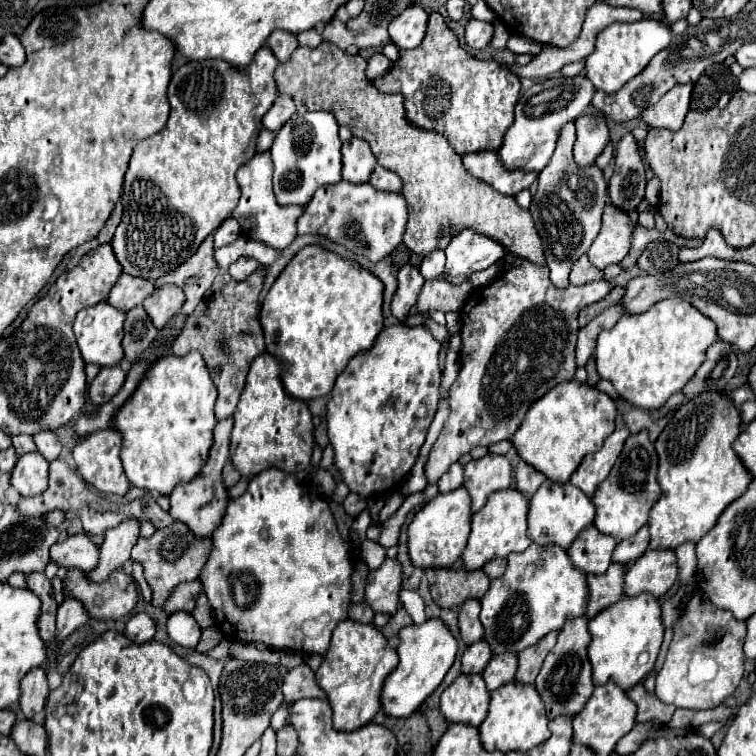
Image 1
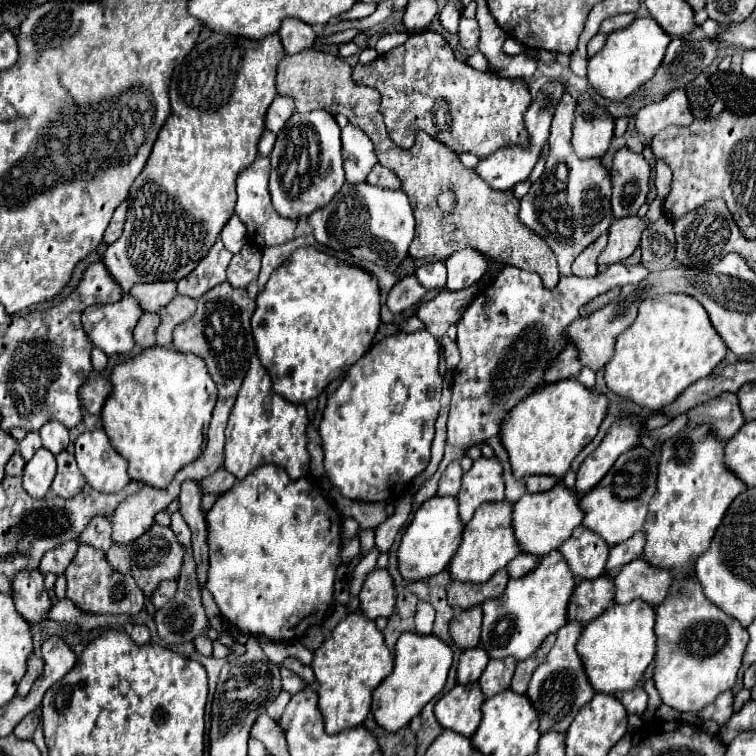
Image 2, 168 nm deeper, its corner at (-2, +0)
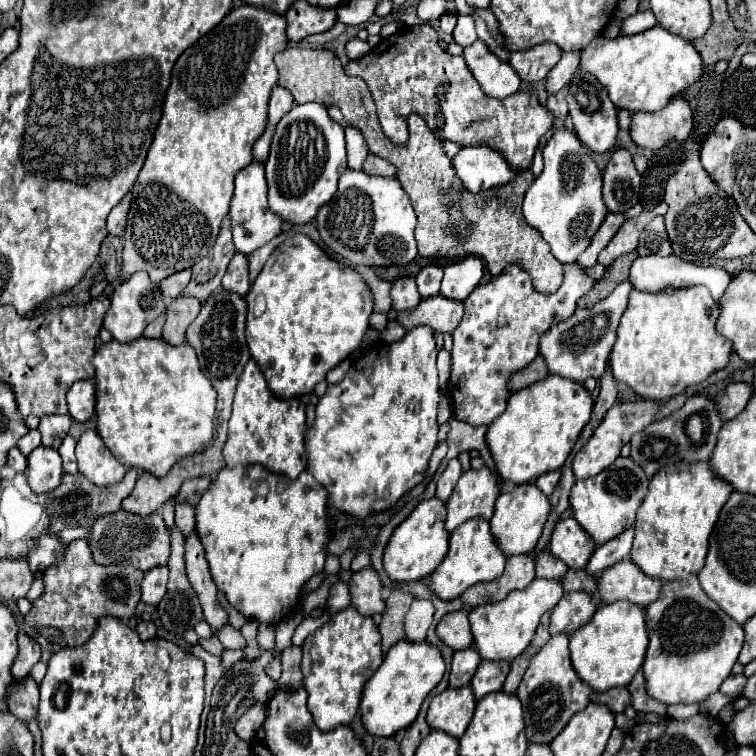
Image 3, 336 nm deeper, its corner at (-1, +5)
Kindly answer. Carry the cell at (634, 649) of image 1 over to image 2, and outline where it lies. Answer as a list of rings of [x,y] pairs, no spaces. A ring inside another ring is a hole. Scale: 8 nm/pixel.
[[[634,599],[626,605],[614,603],[610,609],[606,609],[600,617],[584,627],[576,651],[580,653],[586,675],[596,691],[614,695],[618,691],[628,691],[638,685],[646,667],[654,661],[656,655],[654,621],[654,607],[642,599]]]

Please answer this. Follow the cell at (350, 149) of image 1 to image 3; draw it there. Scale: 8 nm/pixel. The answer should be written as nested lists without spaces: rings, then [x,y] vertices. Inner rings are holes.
[[[347,126],[345,128],[345,138],[347,138],[347,158],[349,158],[349,168],[351,170],[361,170],[363,162],[369,154],[369,148],[365,144],[363,134],[355,132],[355,128]]]

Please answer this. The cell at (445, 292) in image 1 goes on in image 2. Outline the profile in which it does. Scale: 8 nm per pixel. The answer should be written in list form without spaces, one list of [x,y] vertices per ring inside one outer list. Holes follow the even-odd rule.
[[[470,285],[462,291],[444,291],[436,299],[426,301],[418,307],[418,317],[422,323],[426,323],[426,329],[434,337],[442,337],[446,329],[452,323],[458,323],[464,309],[470,305],[470,301],[476,297],[478,285]]]

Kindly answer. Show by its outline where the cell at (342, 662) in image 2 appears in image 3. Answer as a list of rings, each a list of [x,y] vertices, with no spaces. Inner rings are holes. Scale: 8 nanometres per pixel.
[[[355,608],[337,612],[327,624],[317,628],[303,642],[303,686],[309,694],[307,708],[313,714],[315,724],[329,732],[337,726],[349,724],[359,710],[361,692],[365,682],[381,666],[381,636],[371,618],[361,616]]]

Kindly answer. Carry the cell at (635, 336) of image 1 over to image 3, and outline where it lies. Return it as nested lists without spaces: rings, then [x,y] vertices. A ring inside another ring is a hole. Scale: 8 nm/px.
[[[703,286],[643,292],[633,288],[617,326],[611,368],[617,382],[627,382],[641,398],[667,400],[729,364],[731,342],[717,330],[719,306]]]

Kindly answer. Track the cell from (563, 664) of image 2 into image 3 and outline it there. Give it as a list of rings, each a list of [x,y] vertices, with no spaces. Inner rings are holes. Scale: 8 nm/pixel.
[[[555,634],[547,640],[547,644],[531,658],[531,664],[519,684],[517,696],[523,704],[523,718],[525,718],[525,732],[527,742],[549,744],[571,720],[573,714],[581,712],[589,704],[591,688],[581,682],[571,666],[569,658],[569,636]]]

